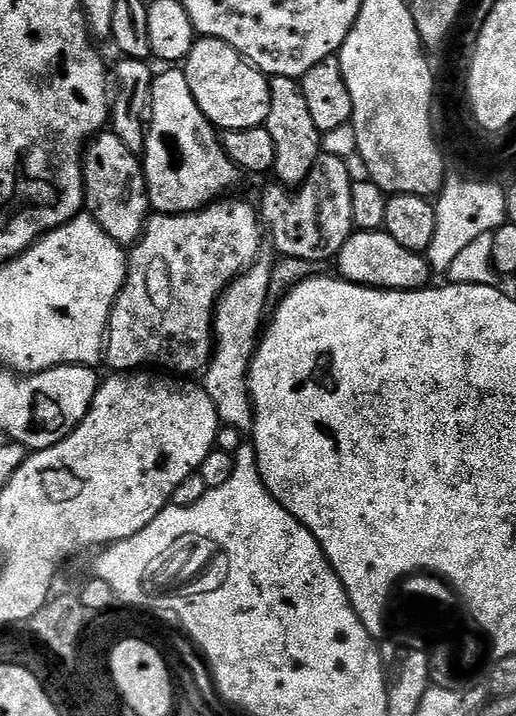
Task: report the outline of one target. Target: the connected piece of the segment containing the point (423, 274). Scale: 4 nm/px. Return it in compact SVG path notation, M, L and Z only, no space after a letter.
M353 231L352 237L334 257L334 264L340 267L339 275L352 284L367 288L384 288L387 292L414 292L429 287L434 273L428 261L419 252L406 250L399 242L394 242L386 231Z

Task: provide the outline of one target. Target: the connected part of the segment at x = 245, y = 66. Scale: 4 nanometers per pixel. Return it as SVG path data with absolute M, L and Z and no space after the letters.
M205 36L193 43L187 60L183 61L182 70L186 74L186 82L190 82L190 94L194 94L194 102L202 114L213 126L220 130L246 130L267 125L270 114L269 77L257 70L249 60L246 60L234 46L222 42L218 38Z

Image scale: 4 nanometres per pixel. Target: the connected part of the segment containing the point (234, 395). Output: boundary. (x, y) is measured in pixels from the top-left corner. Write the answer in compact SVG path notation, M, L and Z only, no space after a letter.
M257 259L256 263L243 276L237 276L232 281L232 285L220 297L220 303L216 305L212 361L208 363L202 376L202 387L208 391L218 410L221 425L229 424L245 434L251 433L256 417L256 412L252 408L252 396L248 392L248 371L252 365L252 353L256 350L258 337L261 335L262 325L265 323L266 313L269 311L268 295L272 292L272 264L264 259Z

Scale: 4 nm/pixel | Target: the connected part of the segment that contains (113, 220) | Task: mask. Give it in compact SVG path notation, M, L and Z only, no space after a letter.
M111 130L97 132L88 141L88 146L84 150L84 208L87 215L91 216L94 222L98 222L98 226L102 226L102 230L106 230L106 234L110 234L114 242L122 246L135 244L144 233L144 225L148 223L150 205L141 157L137 153L126 150L122 138L118 138Z

